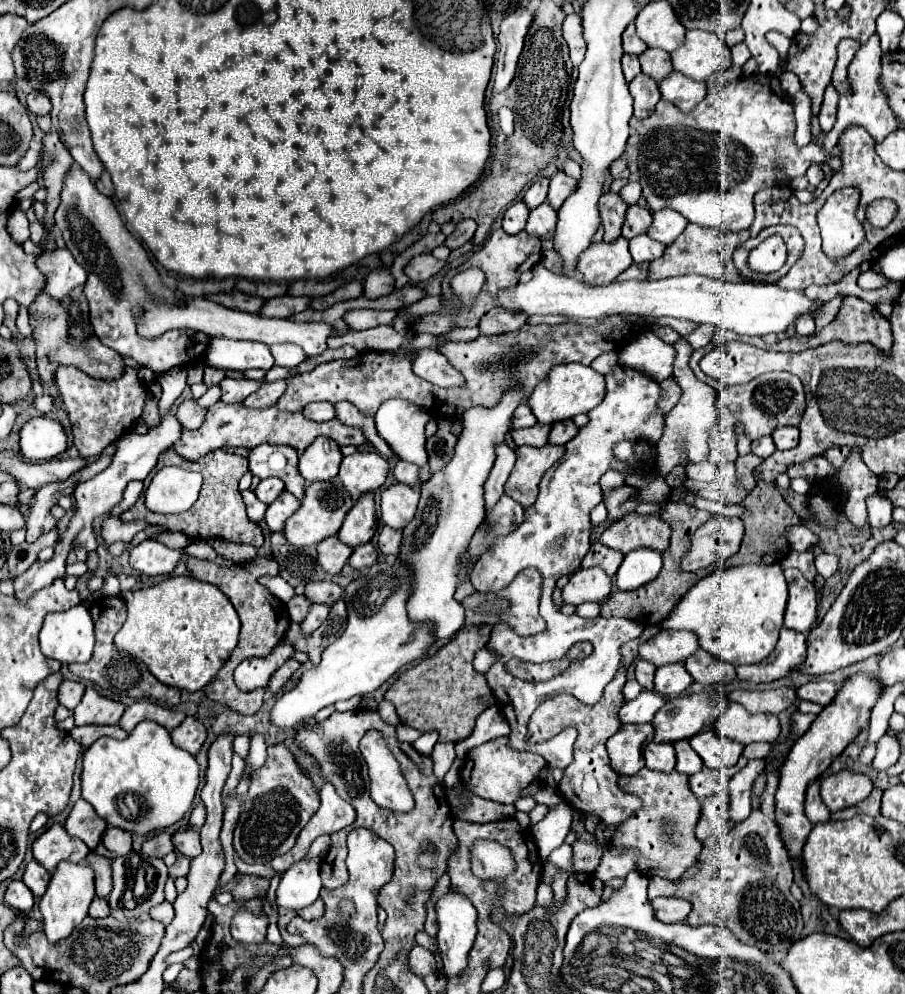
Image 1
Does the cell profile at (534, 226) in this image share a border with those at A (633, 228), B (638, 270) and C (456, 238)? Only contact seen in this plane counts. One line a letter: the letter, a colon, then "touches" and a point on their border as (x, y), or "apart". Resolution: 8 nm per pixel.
A: apart
B: apart
C: apart

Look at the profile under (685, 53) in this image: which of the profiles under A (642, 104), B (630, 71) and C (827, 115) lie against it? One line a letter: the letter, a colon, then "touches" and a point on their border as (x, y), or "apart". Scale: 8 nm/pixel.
A: apart
B: apart
C: apart

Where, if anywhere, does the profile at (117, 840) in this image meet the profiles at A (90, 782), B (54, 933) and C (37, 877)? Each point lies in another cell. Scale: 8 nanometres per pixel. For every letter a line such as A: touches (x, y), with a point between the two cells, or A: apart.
A: touches (122, 829)
B: apart
C: apart

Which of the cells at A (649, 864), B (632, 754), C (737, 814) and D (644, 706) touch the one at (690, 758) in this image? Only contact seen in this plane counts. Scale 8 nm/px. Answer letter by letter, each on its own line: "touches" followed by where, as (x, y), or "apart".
A: touches (681, 773)
B: apart
C: apart
D: apart

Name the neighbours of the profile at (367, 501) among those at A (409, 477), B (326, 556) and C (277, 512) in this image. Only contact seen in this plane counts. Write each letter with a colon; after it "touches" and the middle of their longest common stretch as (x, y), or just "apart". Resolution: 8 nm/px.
A: apart
B: touches (344, 543)
C: apart

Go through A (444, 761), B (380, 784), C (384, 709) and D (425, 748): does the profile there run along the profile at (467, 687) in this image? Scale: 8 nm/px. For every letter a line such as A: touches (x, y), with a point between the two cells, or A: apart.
A: touches (446, 741)
B: apart
C: touches (394, 708)
D: touches (435, 730)

